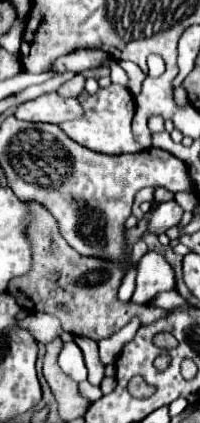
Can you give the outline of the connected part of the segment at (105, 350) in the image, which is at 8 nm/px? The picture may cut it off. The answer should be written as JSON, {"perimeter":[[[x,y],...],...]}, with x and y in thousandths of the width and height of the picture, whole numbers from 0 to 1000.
{"perimeter":[[[690,754],[650,759],[620,778],[600,778],[590,787],[570,787],[560,797],[520,801],[520,806],[490,806],[490,820],[500,820],[500,853],[520,863],[550,863],[580,853],[580,844],[600,839],[600,825],[610,816],[630,816],[630,806],[660,806],[660,797],[680,792],[690,783]]]}

